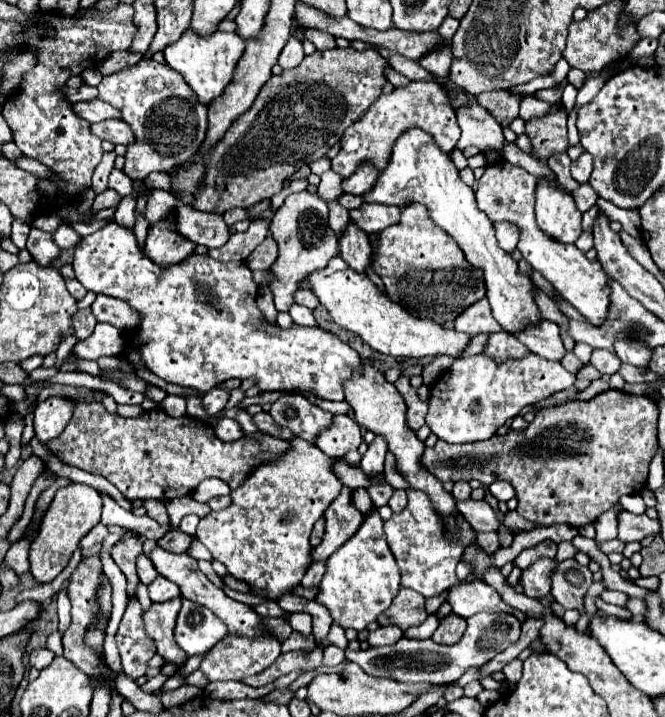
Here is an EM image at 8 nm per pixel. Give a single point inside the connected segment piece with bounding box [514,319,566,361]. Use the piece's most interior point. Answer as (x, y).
(544, 340)

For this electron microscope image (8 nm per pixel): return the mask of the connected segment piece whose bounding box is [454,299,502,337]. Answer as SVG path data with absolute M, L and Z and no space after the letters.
M486 299L476 301L474 305L470 305L470 309L466 309L462 315L458 315L454 321L454 327L456 327L456 331L466 333L470 337L474 337L478 333L502 331L502 325L498 325L498 321L494 321L494 315L490 313L490 303Z

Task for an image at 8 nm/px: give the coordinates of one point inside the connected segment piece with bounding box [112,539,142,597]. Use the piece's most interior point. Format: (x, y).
(125, 552)

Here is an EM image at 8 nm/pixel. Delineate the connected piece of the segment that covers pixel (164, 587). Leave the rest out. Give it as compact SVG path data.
M158 575L156 581L148 585L148 591L150 591L150 599L152 599L152 601L170 601L170 599L180 597L178 585L174 585L172 581L168 581L168 579L162 577L162 575Z

